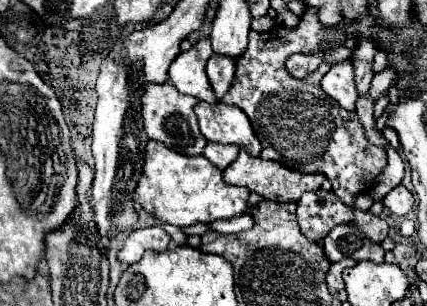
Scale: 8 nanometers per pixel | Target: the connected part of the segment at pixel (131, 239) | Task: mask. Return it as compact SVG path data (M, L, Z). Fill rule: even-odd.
M145 227L145 229L135 229L125 241L121 251L117 253L117 261L123 265L131 265L141 261L143 253L147 249L153 251L165 251L169 245L171 237L161 229L161 227Z

